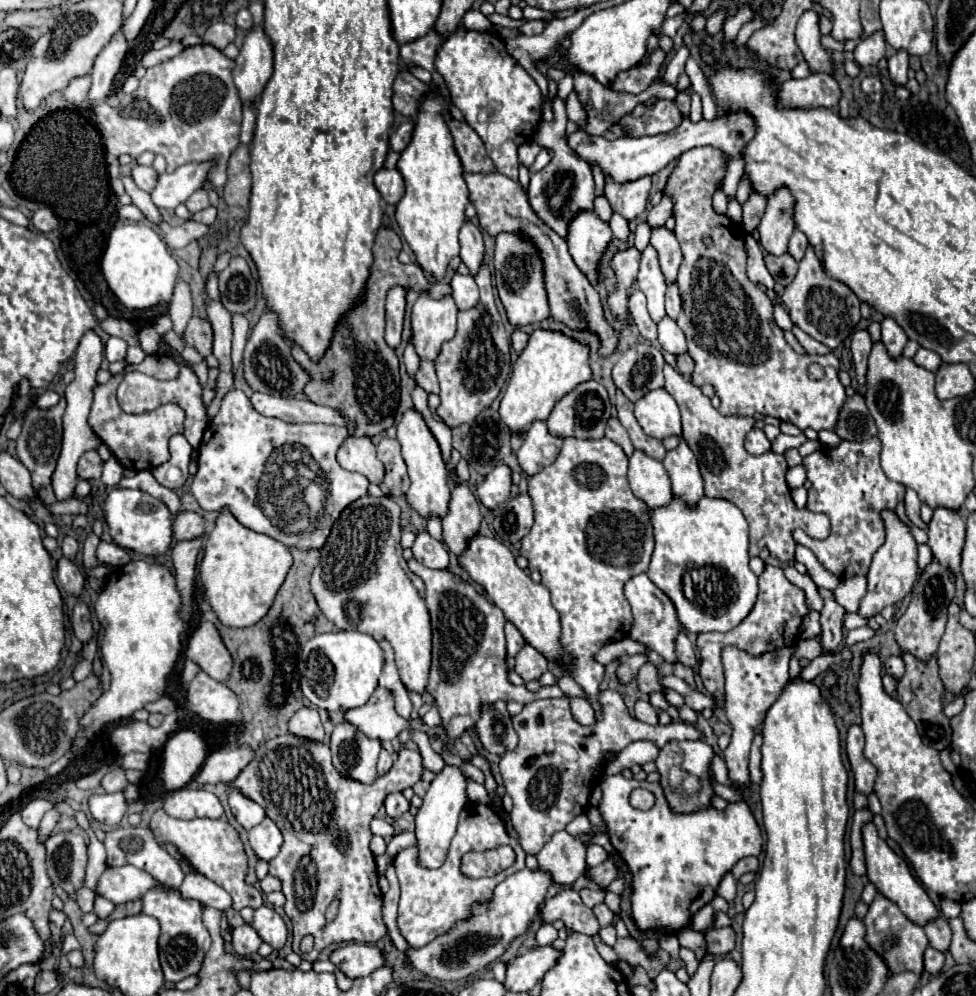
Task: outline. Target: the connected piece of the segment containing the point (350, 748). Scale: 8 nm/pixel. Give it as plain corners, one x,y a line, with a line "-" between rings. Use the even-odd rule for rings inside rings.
342,722
334,728
330,736
332,764
340,776
360,780
362,784
372,784
376,774
376,760
382,750
380,740
370,740
348,722

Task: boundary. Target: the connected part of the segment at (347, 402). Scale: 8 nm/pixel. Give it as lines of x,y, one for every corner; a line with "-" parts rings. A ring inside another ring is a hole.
380,228
374,244
374,264
366,284
366,300
360,302
350,314
342,318
336,328
334,340
320,362
312,362
306,352
292,344
292,354
300,360
300,366
308,372
310,380
304,386
304,394
310,402
336,408
344,418
348,418
356,428
350,428
352,436
372,438
394,424
394,416
400,402
400,374
398,374
398,358
394,350
384,342
384,302
386,292
394,286
402,286
406,290
426,292
432,298
444,298
452,292
450,284
438,282
430,284
424,272
416,264
404,265
398,262
398,252
402,244
394,230
-
390,268
398,268
402,274
390,274

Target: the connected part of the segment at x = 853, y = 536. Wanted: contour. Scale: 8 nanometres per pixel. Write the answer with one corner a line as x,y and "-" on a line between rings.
842,440
836,448
816,450
805,457
802,466
806,468
807,480
812,484
808,490
806,508
812,512
824,512
832,522
832,534
824,540
814,540
803,530
796,529
793,532
794,540
810,548
818,562
836,578
846,580
854,576
866,576
872,554
884,544
886,538
886,528
880,512
896,510
906,492
902,484
886,478
880,466
880,442

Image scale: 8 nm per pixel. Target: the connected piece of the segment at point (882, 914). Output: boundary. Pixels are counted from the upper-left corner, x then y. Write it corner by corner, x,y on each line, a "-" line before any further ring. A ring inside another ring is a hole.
876,894
874,902
868,908
868,914
864,916
864,926
866,926
866,944
884,960
890,974
896,976
900,972
916,972
916,974
924,972
922,956
924,950
928,948
928,938
924,934
924,928
910,922
894,902
884,898
882,894
-
878,920
884,920
886,924
880,926

